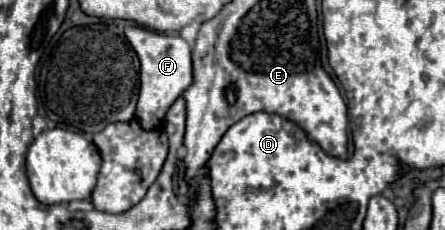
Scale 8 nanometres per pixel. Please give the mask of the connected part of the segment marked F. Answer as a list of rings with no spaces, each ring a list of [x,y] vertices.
[[[127,27],[125,35],[141,61],[141,71],[139,71],[141,87],[139,87],[135,117],[143,129],[161,127],[161,121],[171,103],[193,83],[191,47],[177,33],[155,33],[143,27]]]

